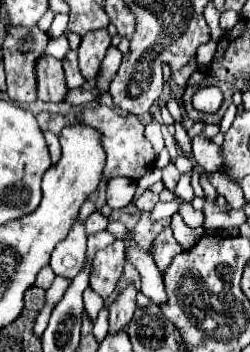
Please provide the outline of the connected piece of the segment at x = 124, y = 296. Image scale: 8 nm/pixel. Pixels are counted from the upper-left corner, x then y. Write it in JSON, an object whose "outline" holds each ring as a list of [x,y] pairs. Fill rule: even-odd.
{"outline":[[[130,283],[116,295],[114,303],[110,305],[110,331],[118,331],[130,323],[136,311],[136,293],[138,289],[134,283]]]}

